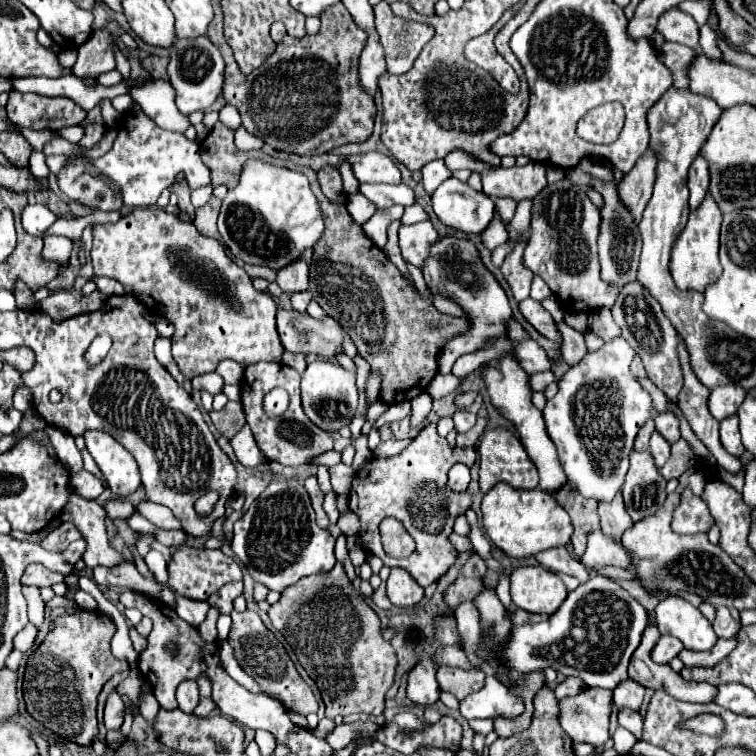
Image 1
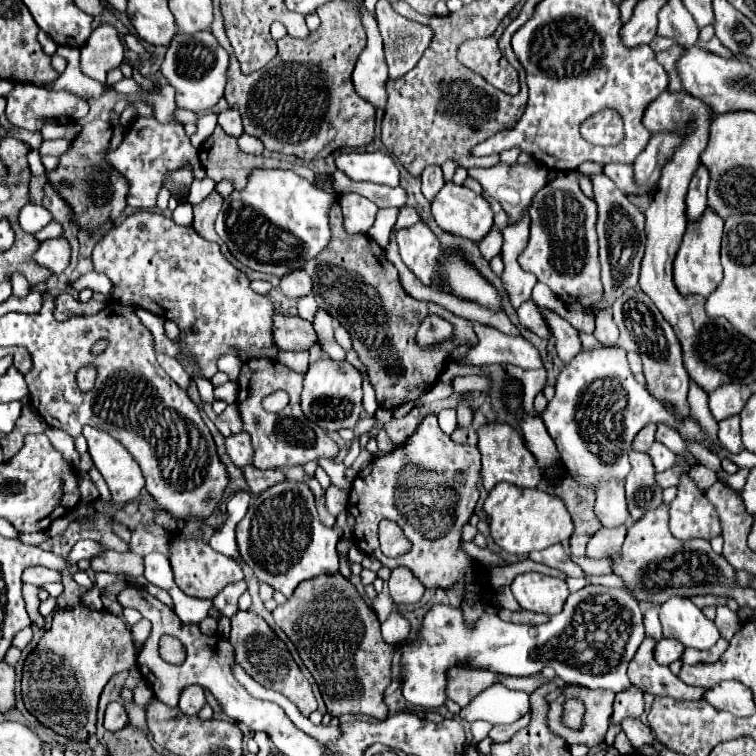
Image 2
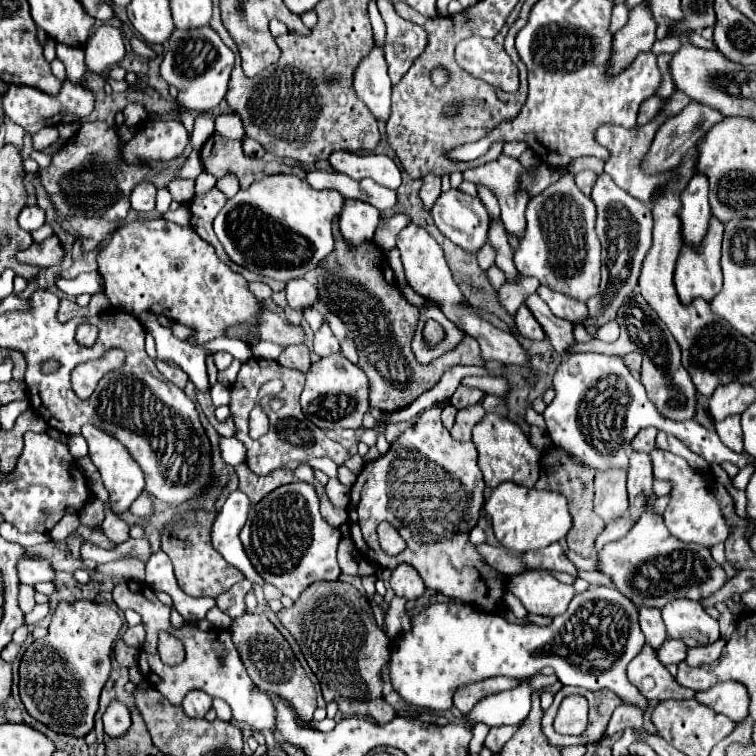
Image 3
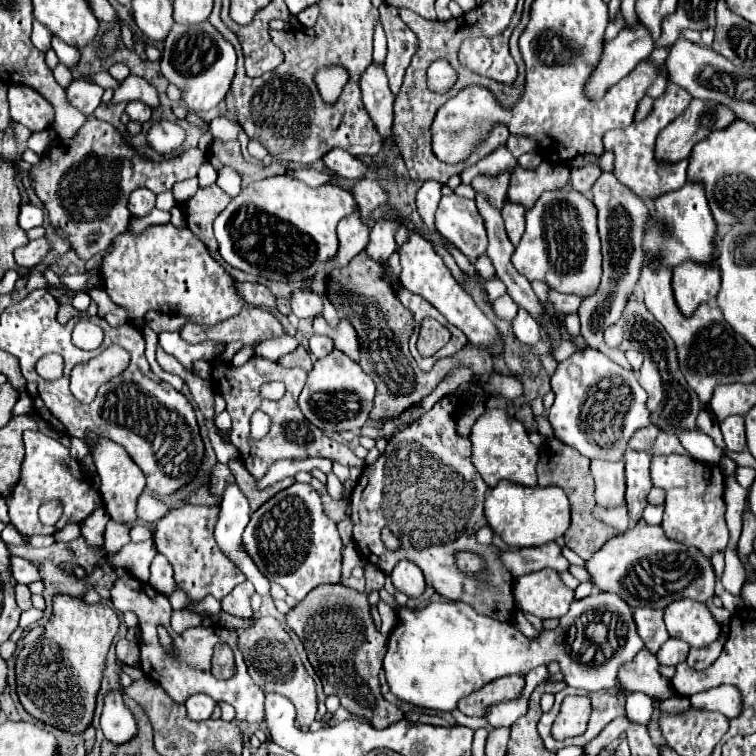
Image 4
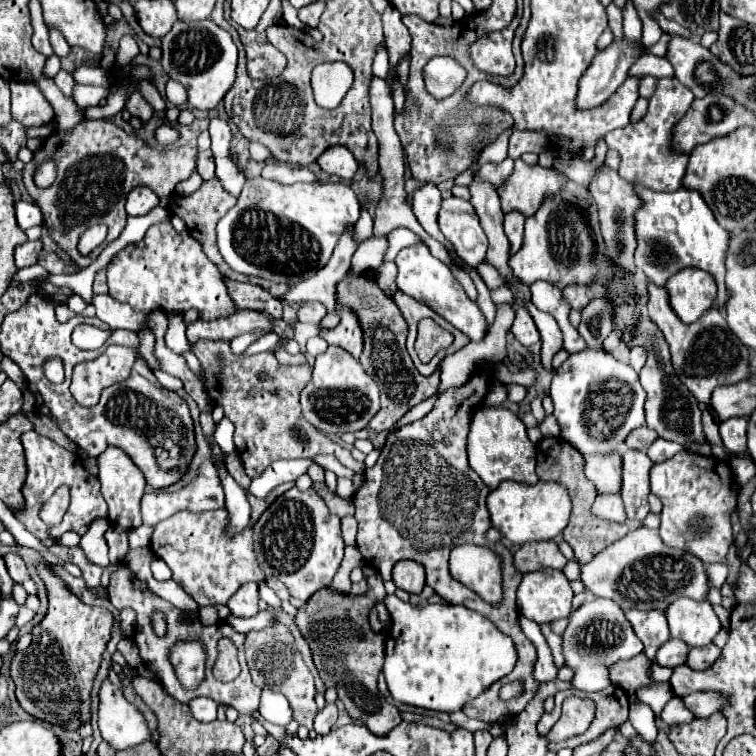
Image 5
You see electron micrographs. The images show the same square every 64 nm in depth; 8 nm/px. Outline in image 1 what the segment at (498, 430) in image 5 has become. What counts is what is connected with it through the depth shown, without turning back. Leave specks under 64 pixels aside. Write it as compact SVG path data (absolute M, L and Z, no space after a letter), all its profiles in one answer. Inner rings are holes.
M504 428L484 432L480 438L478 450L480 450L480 490L484 494L498 482L506 482L512 488L536 488L538 486L536 466L530 462L522 442L512 432Z

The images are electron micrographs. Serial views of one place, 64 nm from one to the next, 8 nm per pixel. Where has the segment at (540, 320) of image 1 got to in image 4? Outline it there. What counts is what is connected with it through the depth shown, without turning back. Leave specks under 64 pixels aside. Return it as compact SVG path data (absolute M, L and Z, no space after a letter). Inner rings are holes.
M522 308L518 310L518 316L514 318L512 326L514 326L516 338L520 342L524 342L524 344L536 344L540 340L540 326L538 326L538 322L528 312L524 312Z

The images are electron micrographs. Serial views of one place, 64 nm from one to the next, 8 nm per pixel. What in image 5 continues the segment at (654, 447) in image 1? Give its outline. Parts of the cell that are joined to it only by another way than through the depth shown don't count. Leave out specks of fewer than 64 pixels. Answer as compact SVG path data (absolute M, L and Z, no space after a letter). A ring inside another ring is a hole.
M682 450L680 454L654 464L650 470L652 492L662 500L662 524L660 536L664 544L682 548L710 562L724 562L724 556L732 544L730 512L736 506L736 496L732 494L732 472L724 460L704 458Z

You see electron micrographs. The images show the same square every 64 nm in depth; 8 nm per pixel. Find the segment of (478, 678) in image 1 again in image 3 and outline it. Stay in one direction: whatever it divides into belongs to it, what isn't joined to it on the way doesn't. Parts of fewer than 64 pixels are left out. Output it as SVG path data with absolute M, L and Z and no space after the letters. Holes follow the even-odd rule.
M488 678L488 680L482 680L478 684L468 684L468 688L456 688L454 692L454 706L466 714L472 710L472 706L492 694L492 692L500 692L500 690L506 690L506 688L514 688L518 686L518 680L516 678Z

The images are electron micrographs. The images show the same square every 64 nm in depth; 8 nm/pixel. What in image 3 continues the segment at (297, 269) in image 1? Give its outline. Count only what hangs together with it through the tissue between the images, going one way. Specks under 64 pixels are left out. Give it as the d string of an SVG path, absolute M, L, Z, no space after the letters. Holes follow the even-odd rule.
M296 278L292 282L286 282L286 298L288 298L288 304L296 310L302 310L310 304L316 304L318 302L318 290L314 284L310 284L306 278Z

